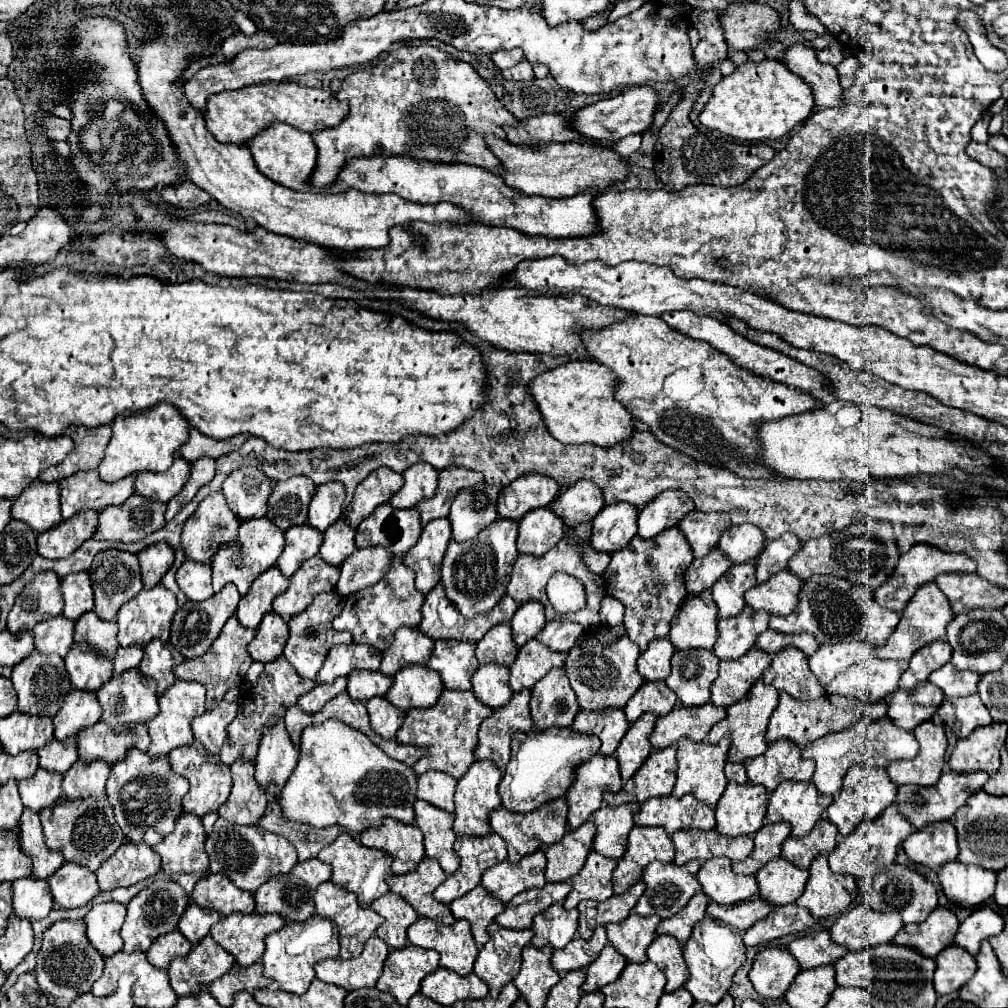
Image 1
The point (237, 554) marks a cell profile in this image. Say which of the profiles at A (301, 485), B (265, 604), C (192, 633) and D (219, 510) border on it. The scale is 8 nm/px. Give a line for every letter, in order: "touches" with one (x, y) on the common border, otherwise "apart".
A: touches (274, 523)
B: touches (255, 579)
C: touches (233, 584)
D: touches (226, 541)

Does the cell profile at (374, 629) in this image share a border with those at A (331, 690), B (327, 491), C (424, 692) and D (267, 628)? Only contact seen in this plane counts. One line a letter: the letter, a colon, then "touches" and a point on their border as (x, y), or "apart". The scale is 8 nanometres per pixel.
A: apart
B: apart
C: apart
D: apart

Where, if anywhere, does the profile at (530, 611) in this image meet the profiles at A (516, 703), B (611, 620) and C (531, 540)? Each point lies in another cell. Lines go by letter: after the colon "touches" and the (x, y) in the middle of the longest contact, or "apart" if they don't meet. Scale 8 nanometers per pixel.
A: apart
B: apart
C: apart

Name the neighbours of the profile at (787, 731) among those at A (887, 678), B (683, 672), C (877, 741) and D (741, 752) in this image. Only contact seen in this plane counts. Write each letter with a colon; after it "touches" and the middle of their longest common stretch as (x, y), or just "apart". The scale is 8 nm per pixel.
A: touches (834, 693)
B: apart
C: touches (827, 734)
D: touches (769, 719)

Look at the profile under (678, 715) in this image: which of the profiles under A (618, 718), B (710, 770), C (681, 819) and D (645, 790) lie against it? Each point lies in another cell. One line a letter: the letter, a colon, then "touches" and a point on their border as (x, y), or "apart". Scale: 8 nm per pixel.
A: apart
B: touches (690, 739)
C: apart
D: touches (665, 747)

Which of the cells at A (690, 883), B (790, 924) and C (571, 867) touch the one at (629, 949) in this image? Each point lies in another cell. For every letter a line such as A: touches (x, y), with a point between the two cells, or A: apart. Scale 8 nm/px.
A: touches (647, 915)
B: apart
C: apart

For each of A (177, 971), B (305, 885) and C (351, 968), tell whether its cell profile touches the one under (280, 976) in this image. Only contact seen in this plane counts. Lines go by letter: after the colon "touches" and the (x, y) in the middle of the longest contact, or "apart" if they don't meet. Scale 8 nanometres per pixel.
A: apart
B: touches (301, 921)
C: touches (322, 960)

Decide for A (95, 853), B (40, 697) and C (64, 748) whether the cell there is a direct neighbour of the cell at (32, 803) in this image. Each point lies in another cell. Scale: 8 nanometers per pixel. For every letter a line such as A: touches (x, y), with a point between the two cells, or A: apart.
A: touches (51, 805)
B: apart
C: touches (51, 772)

